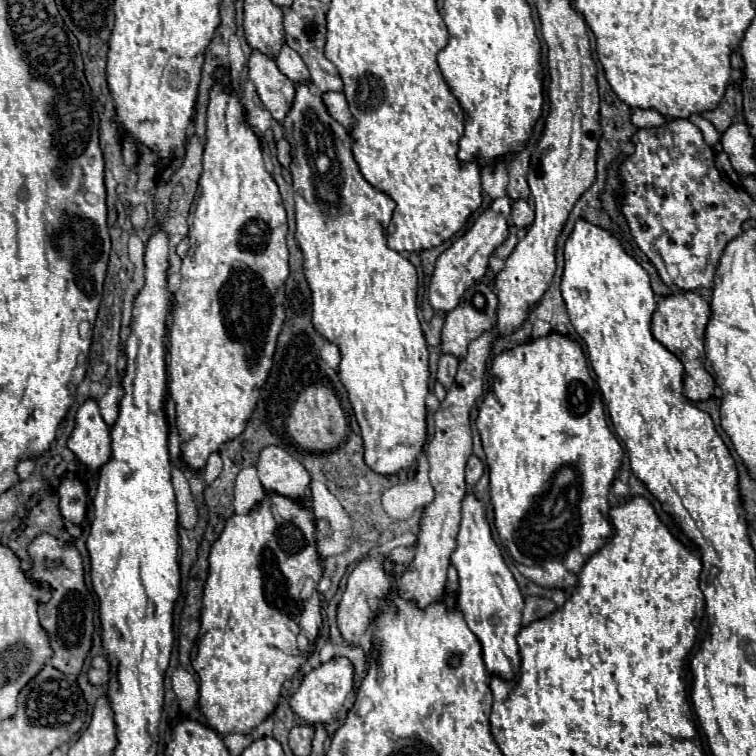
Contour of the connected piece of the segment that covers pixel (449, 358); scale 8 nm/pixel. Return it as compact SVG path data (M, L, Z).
M442 353L438 361L438 381L448 389L454 383L454 375L458 369L458 359L450 353Z

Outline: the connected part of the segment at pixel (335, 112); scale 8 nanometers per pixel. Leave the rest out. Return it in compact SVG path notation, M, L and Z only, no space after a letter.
M330 91L330 93L324 93L322 99L324 99L326 107L328 107L328 113L330 113L340 125L344 125L346 129L352 129L354 117L352 117L352 113L348 111L348 103L346 103L344 93L334 93L334 91Z

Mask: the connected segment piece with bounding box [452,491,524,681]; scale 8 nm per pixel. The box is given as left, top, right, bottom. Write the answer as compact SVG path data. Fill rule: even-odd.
M470 491L462 503L462 521L456 539L456 551L452 553L452 565L460 577L458 609L464 613L468 629L482 643L482 657L486 669L504 679L512 681L520 671L520 653L516 645L516 635L520 633L520 619L524 597L516 585L514 575L506 567L498 545L492 539L490 525L486 521L484 505Z

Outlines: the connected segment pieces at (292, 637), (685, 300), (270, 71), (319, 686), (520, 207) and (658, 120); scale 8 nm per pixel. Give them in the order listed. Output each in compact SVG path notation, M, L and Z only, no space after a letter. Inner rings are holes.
M266 493L264 501L256 505L256 509L252 509L248 515L232 515L222 531L222 535L218 537L218 541L212 545L210 551L210 573L206 579L202 596L202 607L200 612L200 635L198 635L198 653L192 661L194 671L200 677L200 699L198 699L198 709L202 713L202 717L206 719L206 725L210 729L214 729L216 733L220 733L220 737L232 735L232 733L240 733L240 735L250 735L254 731L254 727L258 727L274 709L276 703L280 699L280 689L284 685L286 679L290 679L302 663L306 663L308 653L302 653L300 649L296 649L296 639L300 635L300 625L306 629L318 629L318 625L322 625L322 617L320 617L320 593L314 589L312 595L308 599L302 599L304 595L304 583L308 579L312 579L314 583L320 581L322 577L322 561L318 557L316 551L316 539L314 539L314 519L308 511L308 507L304 507L302 503L296 503L288 497L276 495L276 493Z
M688 291L680 295L668 295L657 303L656 313L652 317L652 335L656 341L660 341L670 353L674 353L680 363L684 365L684 395L690 401L704 401L710 399L714 393L714 379L704 367L706 355L704 355L704 329L710 319L710 303Z
M254 49L248 57L248 77L256 85L258 97L272 117L276 121L284 121L296 87L288 77L284 77L284 73L280 73L276 61Z
M338 657L338 659L330 659L328 663L322 663L320 667L312 669L300 683L300 689L292 695L290 699L290 709L300 717L300 721L304 725L312 725L312 727L318 727L318 725L324 725L328 721L332 721L340 709L344 707L344 701L346 697L352 693L352 687L354 687L354 681L352 681L352 675L354 675L354 667L348 659L344 657Z
M518 199L512 203L512 223L516 227L530 227L534 221L534 209L528 205L528 201Z
M632 109L632 123L640 129L646 127L662 127L668 123L668 117L660 115L654 109Z

